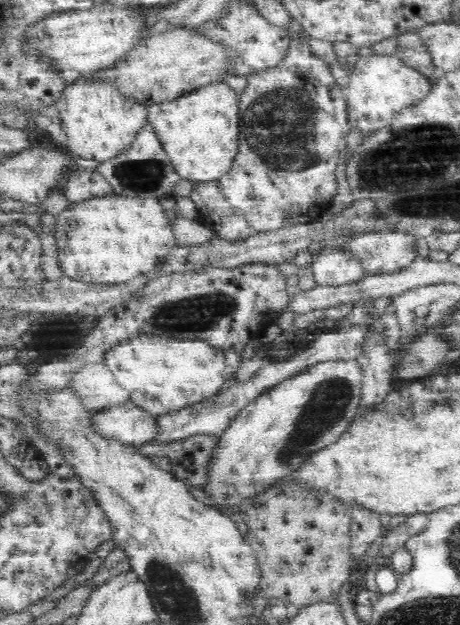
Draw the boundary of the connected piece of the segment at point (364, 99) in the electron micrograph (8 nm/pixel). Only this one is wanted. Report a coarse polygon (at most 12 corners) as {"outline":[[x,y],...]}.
{"outline":[[359,52],[348,75],[354,136],[422,99],[429,77],[401,57]]}

